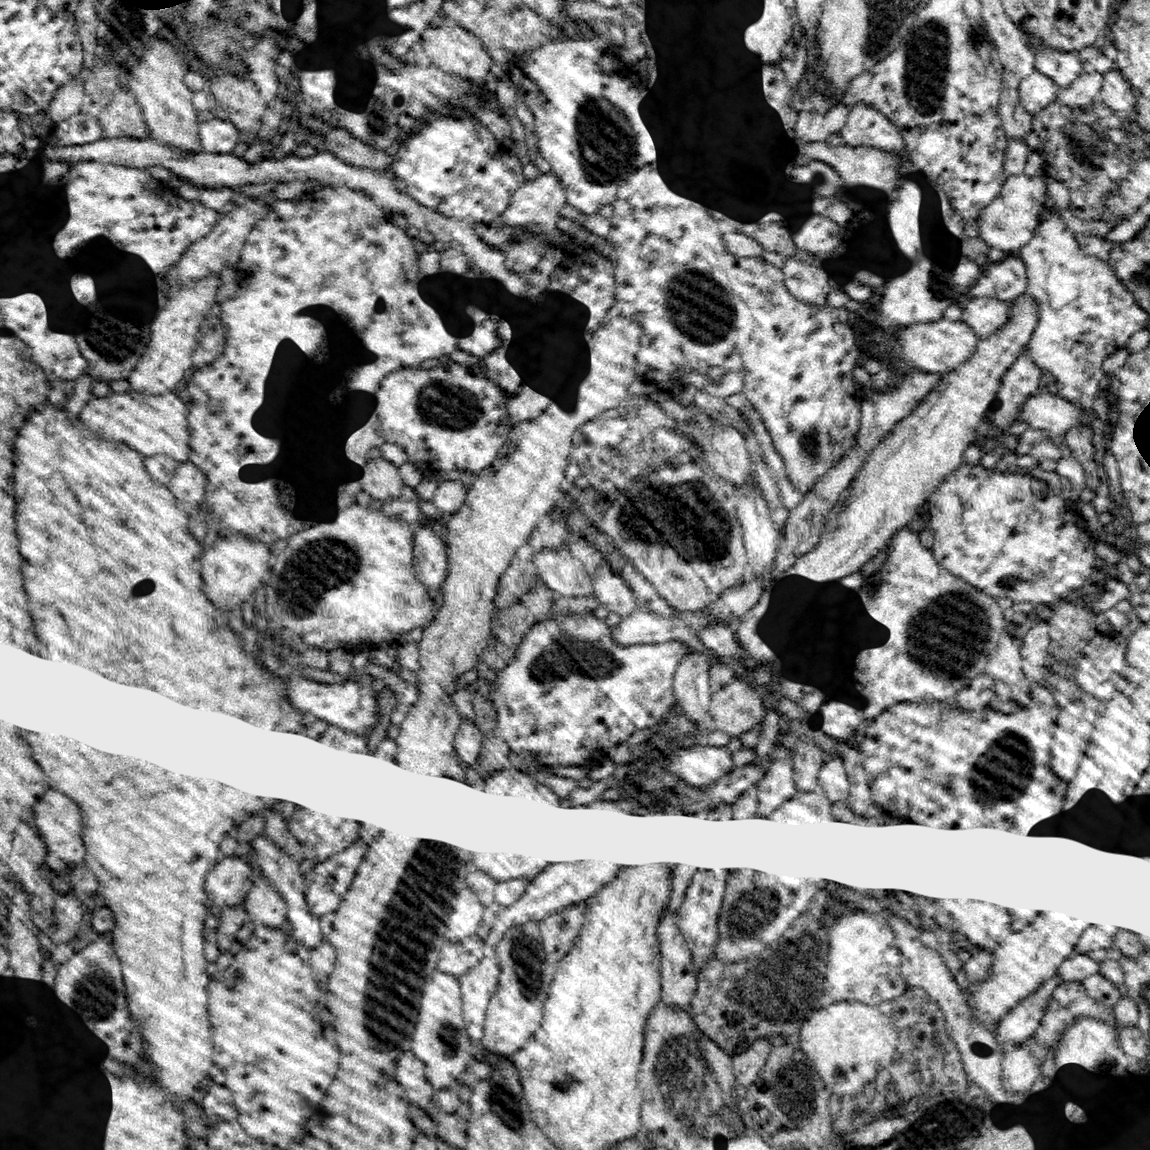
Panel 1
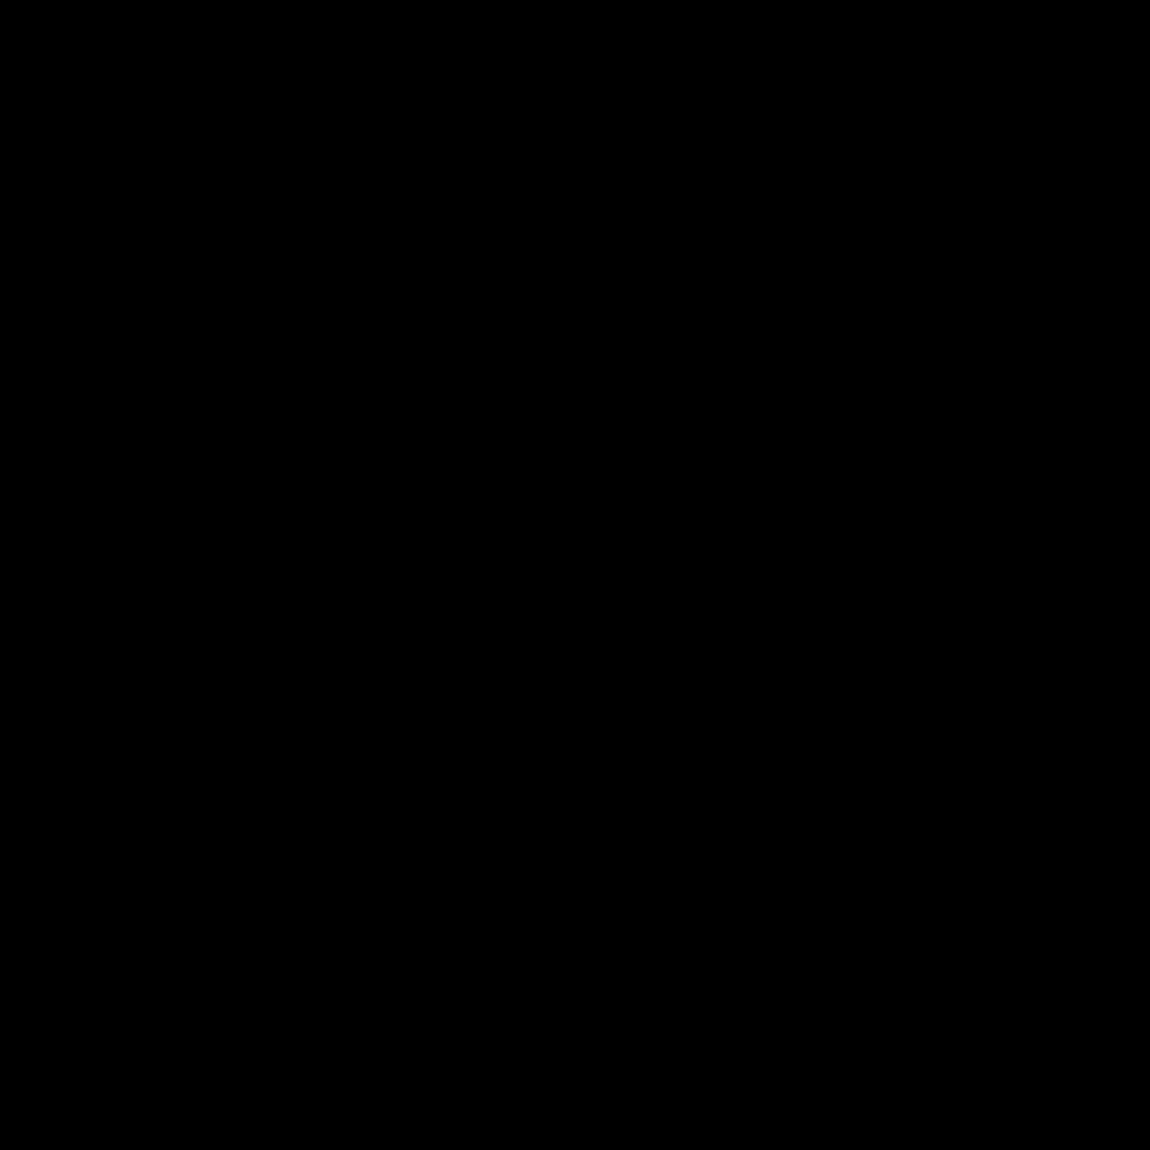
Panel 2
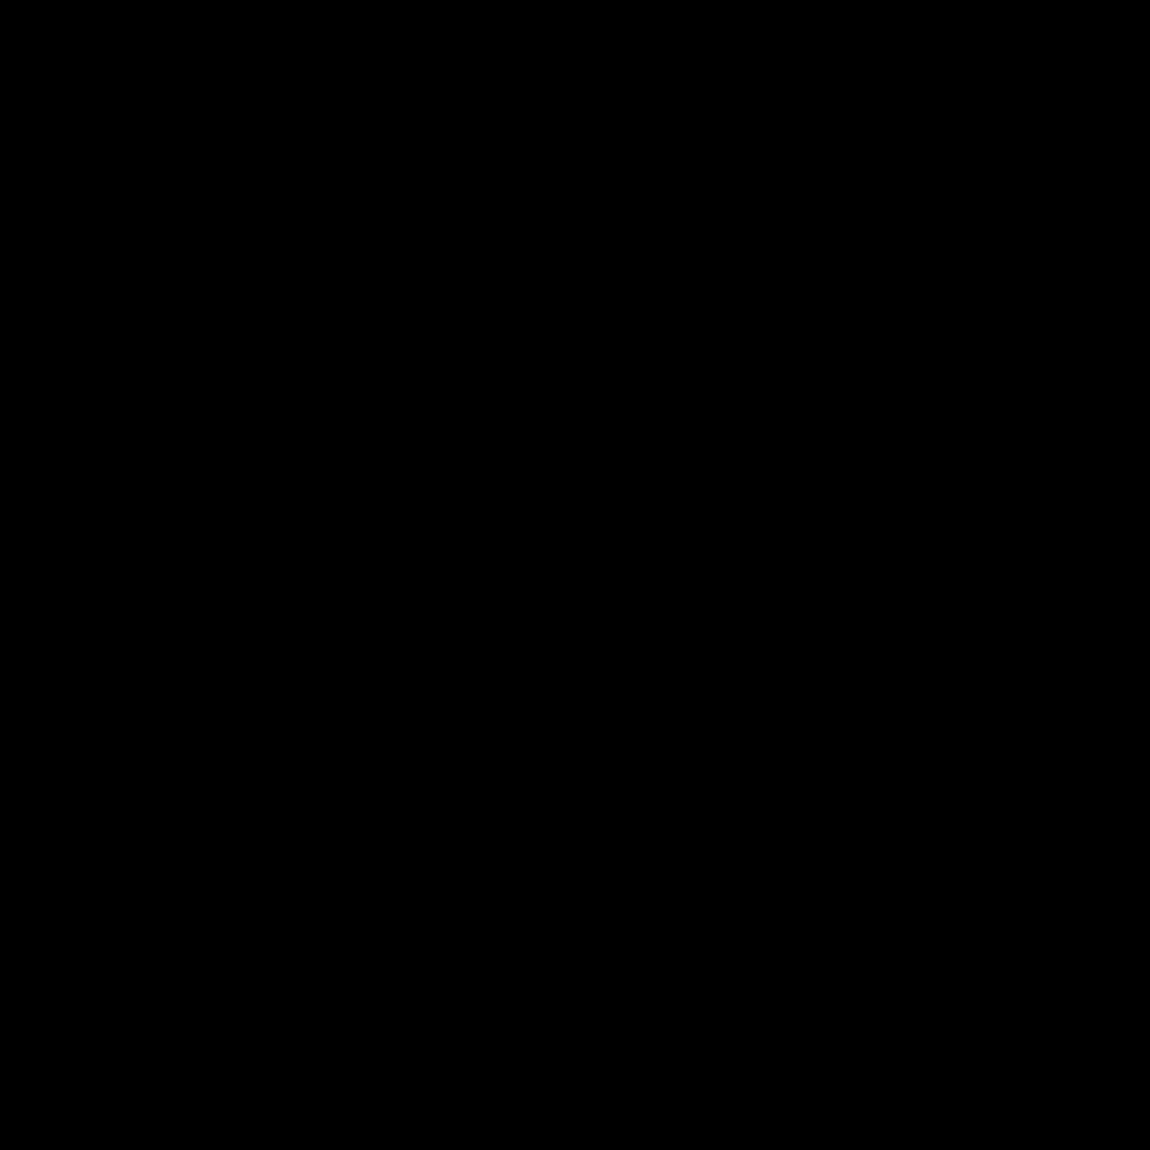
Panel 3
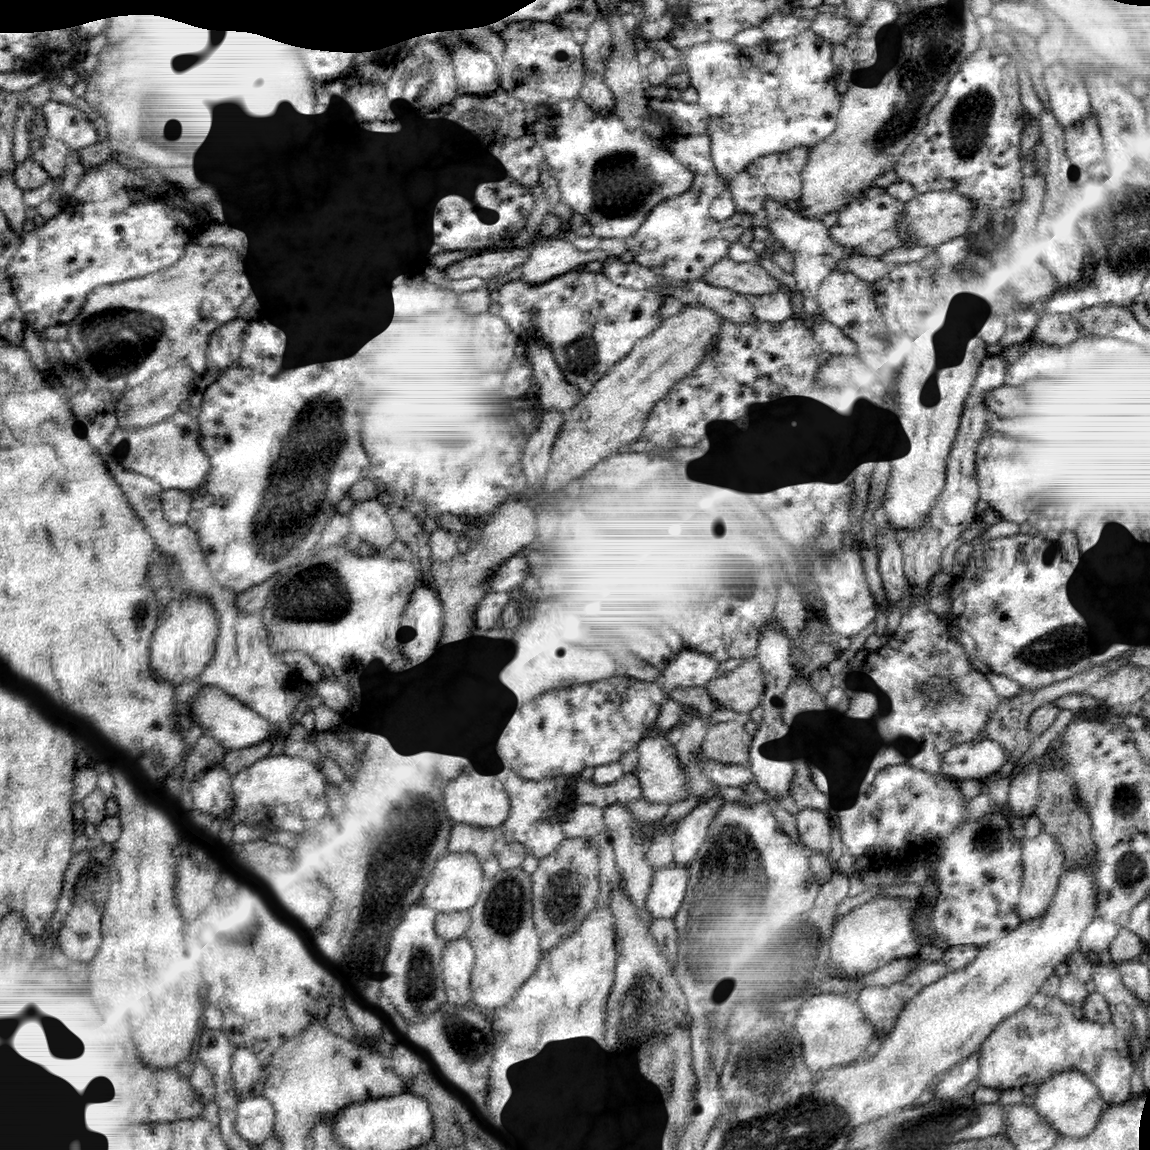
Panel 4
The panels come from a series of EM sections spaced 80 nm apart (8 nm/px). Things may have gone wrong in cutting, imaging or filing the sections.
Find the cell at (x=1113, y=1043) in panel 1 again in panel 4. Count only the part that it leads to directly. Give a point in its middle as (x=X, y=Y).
(x=1070, y=1101)

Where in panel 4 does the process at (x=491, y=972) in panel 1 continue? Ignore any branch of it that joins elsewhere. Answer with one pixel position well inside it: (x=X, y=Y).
(x=458, y=960)

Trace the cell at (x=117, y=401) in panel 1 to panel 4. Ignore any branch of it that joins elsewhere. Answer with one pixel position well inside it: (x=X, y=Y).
(x=171, y=452)

